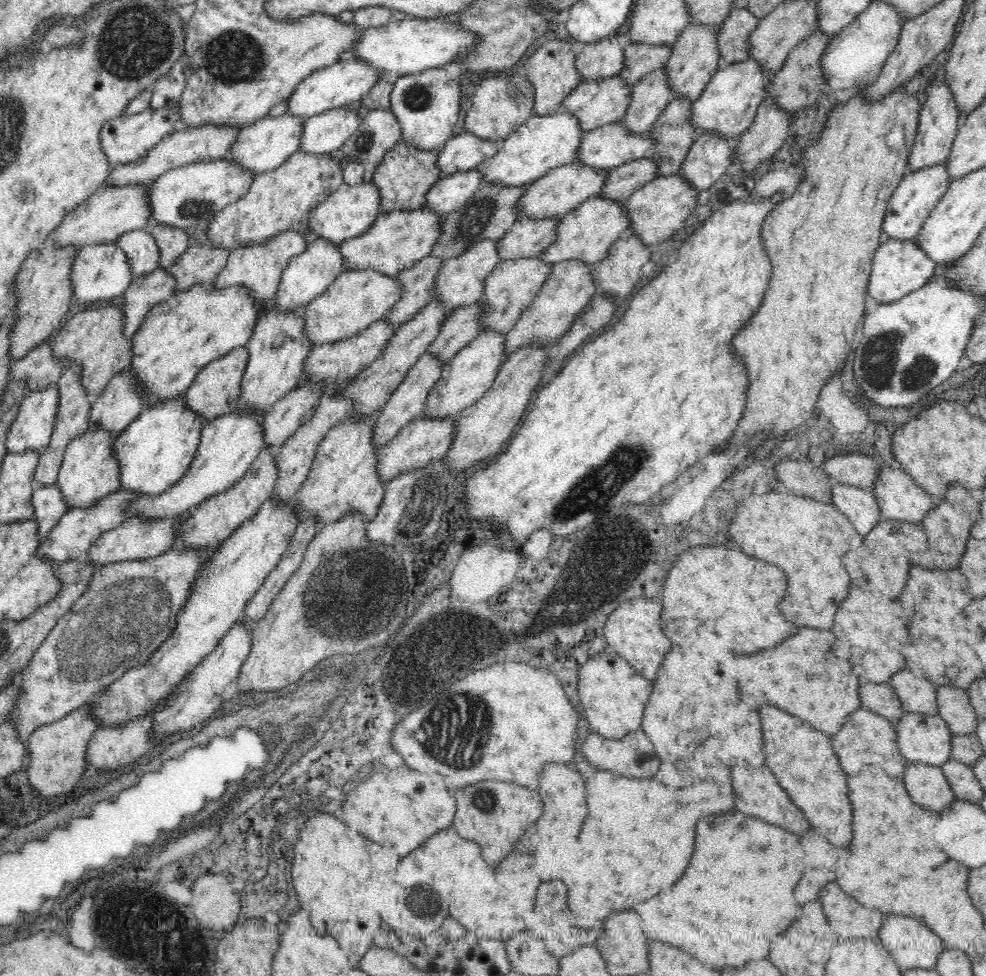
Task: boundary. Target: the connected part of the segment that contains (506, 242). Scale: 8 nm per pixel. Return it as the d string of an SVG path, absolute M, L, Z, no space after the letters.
M519 217L516 224L497 241L498 255L502 261L541 255L552 246L557 236L561 217Z

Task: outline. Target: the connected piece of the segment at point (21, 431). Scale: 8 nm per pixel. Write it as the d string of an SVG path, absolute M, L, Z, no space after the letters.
M56 384L29 391L21 400L15 422L10 425L6 441L8 453L19 454L29 449L45 451L56 428L58 405Z

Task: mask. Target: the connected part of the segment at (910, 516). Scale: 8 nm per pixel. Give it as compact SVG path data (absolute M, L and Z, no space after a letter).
M888 466L881 468L882 472L877 476L873 488L881 516L923 525L928 512L936 508L935 499L902 469L897 470Z

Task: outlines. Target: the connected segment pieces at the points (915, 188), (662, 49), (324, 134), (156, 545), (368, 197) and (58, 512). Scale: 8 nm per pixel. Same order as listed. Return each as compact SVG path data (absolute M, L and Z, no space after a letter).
M947 164L932 165L907 173L890 197L882 224L882 236L888 239L914 240L919 235L923 222L950 186Z
M625 42L624 45L625 65L619 75L632 86L656 68L663 68L671 53L671 47L664 44L627 44Z
M348 105L307 117L299 138L299 148L313 154L338 150L356 132L362 117Z
M182 512L177 516L164 516L164 518L141 518L141 516L125 517L118 528L114 528L100 535L85 554L85 558L93 560L101 566L120 563L122 560L138 560L158 556L162 552L177 548L179 528L189 512Z
M342 183L330 196L326 197L316 208L313 208L309 217L309 228L330 243L341 243L352 237L365 233L382 213L381 196L379 189L370 183L348 185Z
M34 481L33 490L33 518L38 523L39 534L45 538L52 527L70 511L70 507L66 505L64 495L56 482L54 484L41 484Z

